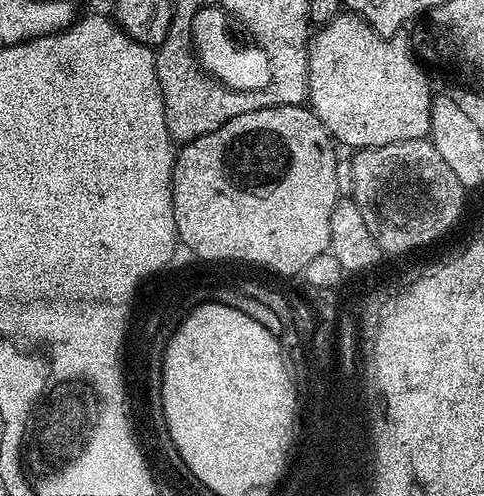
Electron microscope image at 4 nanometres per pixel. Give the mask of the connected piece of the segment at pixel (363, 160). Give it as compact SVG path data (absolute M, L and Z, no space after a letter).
M430 140L361 149L352 157L355 158L351 161L350 196L357 207L361 207L365 227L369 227L369 235L373 235L384 254L422 250L428 237L445 227L456 228L455 220L463 209L465 188Z

